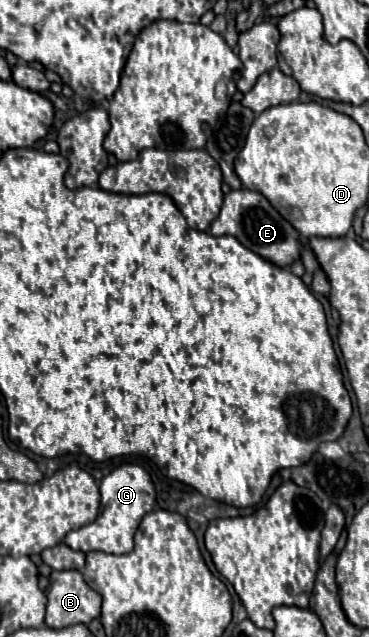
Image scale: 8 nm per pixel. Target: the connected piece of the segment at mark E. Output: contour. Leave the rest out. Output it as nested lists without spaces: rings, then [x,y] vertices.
[[[246,188],[232,190],[230,194],[224,196],[222,210],[220,210],[218,218],[212,222],[210,232],[214,236],[230,234],[230,236],[238,238],[248,250],[252,250],[258,256],[274,262],[276,266],[286,266],[286,268],[296,258],[300,258],[300,246],[308,244],[308,240],[302,238],[292,228],[292,224],[286,218],[282,218],[278,214],[278,210],[260,192],[252,192],[252,190],[246,190]]]

